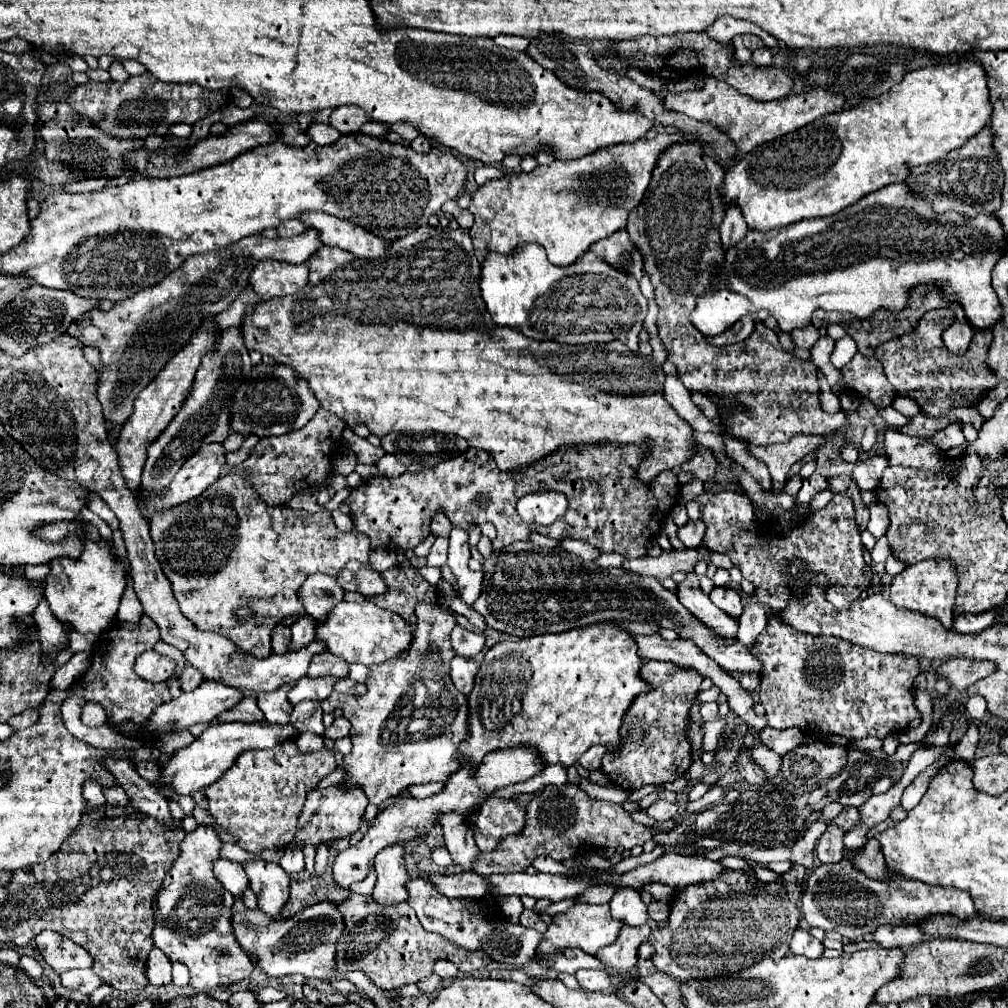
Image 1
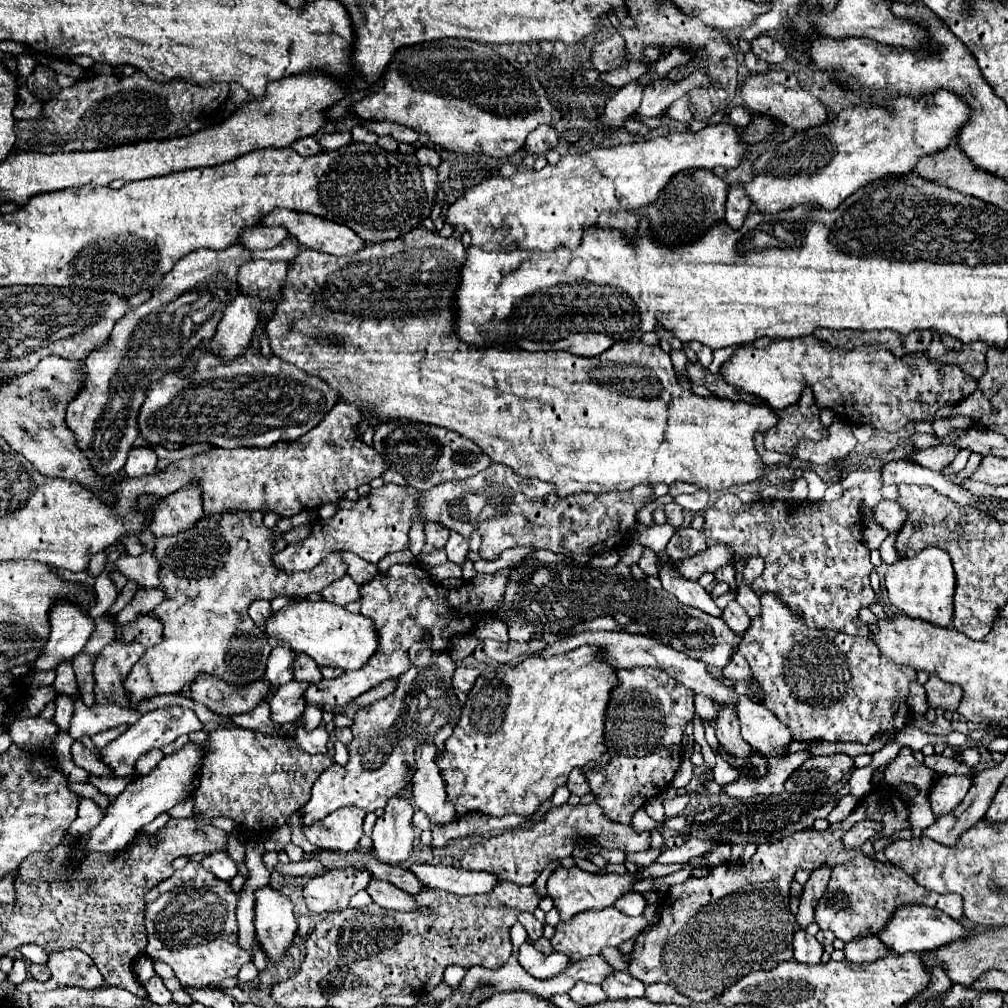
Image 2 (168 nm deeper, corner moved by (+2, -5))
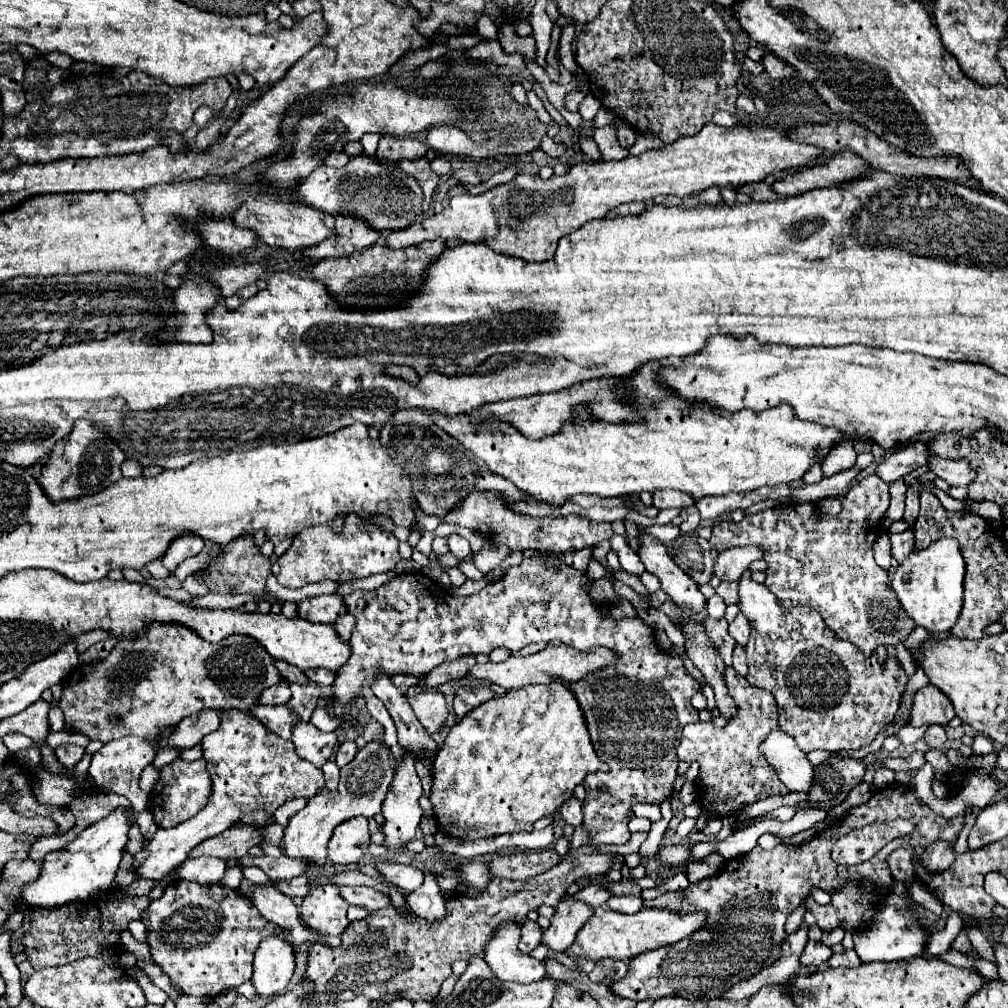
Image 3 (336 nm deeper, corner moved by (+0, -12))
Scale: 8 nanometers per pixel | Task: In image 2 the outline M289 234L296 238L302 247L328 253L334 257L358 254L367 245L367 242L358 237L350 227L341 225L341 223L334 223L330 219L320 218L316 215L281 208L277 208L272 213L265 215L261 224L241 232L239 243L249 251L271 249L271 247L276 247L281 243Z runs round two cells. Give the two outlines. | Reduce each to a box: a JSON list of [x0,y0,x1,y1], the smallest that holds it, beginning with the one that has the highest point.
[[261,208,367,257],[239,224,289,251]]

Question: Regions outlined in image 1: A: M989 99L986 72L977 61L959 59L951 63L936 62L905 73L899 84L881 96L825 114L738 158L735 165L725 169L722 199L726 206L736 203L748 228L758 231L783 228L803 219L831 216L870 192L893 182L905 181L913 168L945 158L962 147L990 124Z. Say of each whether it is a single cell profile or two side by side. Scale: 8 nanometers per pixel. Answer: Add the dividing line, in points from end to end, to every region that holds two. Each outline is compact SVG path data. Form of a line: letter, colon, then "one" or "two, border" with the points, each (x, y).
A: one

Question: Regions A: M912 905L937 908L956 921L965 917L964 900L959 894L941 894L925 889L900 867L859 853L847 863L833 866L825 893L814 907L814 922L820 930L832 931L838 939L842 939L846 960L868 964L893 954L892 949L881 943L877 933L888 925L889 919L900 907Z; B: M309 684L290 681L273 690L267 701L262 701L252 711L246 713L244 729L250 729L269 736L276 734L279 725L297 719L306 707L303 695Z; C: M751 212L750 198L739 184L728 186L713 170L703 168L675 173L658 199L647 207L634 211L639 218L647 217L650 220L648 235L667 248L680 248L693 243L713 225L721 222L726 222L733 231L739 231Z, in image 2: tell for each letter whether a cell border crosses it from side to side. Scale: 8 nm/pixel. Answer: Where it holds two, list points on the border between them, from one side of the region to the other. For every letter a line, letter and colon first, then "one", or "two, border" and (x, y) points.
A: two, border (877, 934), (865, 934), (845, 943)
B: two, border (267, 701), (269, 718), (278, 725)
C: two, border (729, 186), (724, 206), (725, 221)

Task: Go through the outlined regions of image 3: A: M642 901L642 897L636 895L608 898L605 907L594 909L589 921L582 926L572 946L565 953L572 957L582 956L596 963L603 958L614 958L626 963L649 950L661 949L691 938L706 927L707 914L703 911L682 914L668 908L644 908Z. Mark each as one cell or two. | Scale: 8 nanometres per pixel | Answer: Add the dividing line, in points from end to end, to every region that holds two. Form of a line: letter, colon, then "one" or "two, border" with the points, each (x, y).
A: two, border (642, 906), (635, 913), (631, 914), (605, 907)

